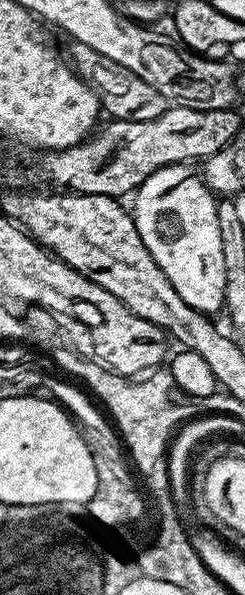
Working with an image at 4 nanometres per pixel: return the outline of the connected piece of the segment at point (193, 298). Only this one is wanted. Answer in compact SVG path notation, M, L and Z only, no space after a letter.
M192 163L172 164L155 170L137 187L131 215L143 238L143 246L167 274L180 298L195 310L214 314L225 308L227 267L223 264L219 232L218 197L205 184L205 177Z

